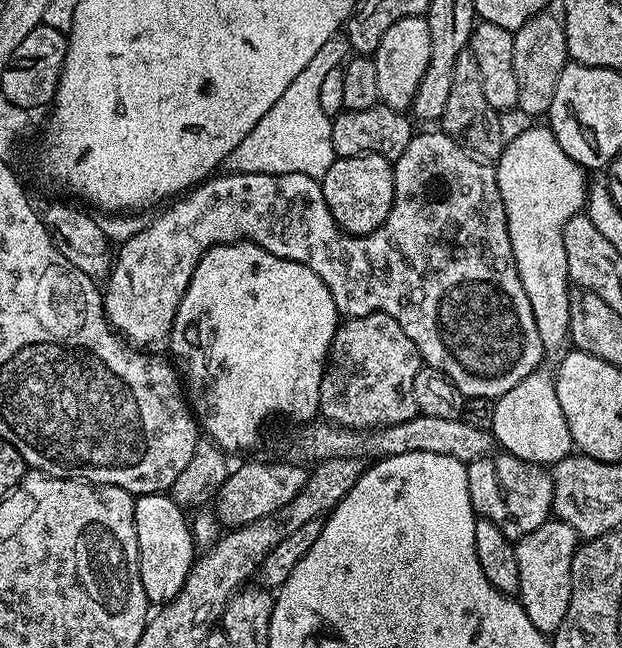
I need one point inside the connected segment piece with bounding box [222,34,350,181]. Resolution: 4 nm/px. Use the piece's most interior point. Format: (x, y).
(295, 136)

